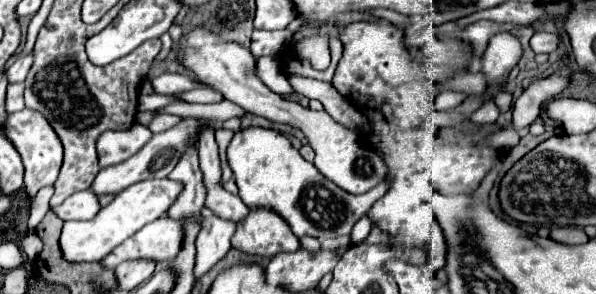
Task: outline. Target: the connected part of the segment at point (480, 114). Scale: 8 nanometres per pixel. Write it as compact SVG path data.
M484 101L480 105L480 109L476 109L472 115L470 115L470 121L478 123L478 125L484 125L484 123L494 123L498 119L498 107L494 105L494 101Z

